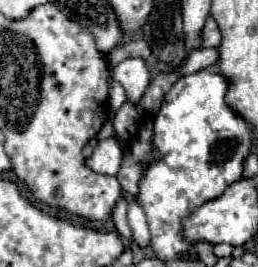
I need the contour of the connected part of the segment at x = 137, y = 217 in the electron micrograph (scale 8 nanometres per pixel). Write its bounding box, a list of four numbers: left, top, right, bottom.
[128,200,150,248]

